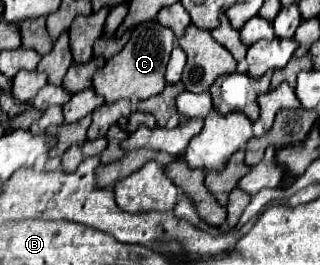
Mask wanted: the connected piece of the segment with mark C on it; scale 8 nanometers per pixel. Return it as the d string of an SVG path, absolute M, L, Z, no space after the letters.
M157 19L139 23L127 45L111 57L95 75L93 75L93 87L99 95L105 97L107 103L117 99L149 99L165 89L165 65L169 61L169 55L175 45L175 35L171 29L159 25Z

